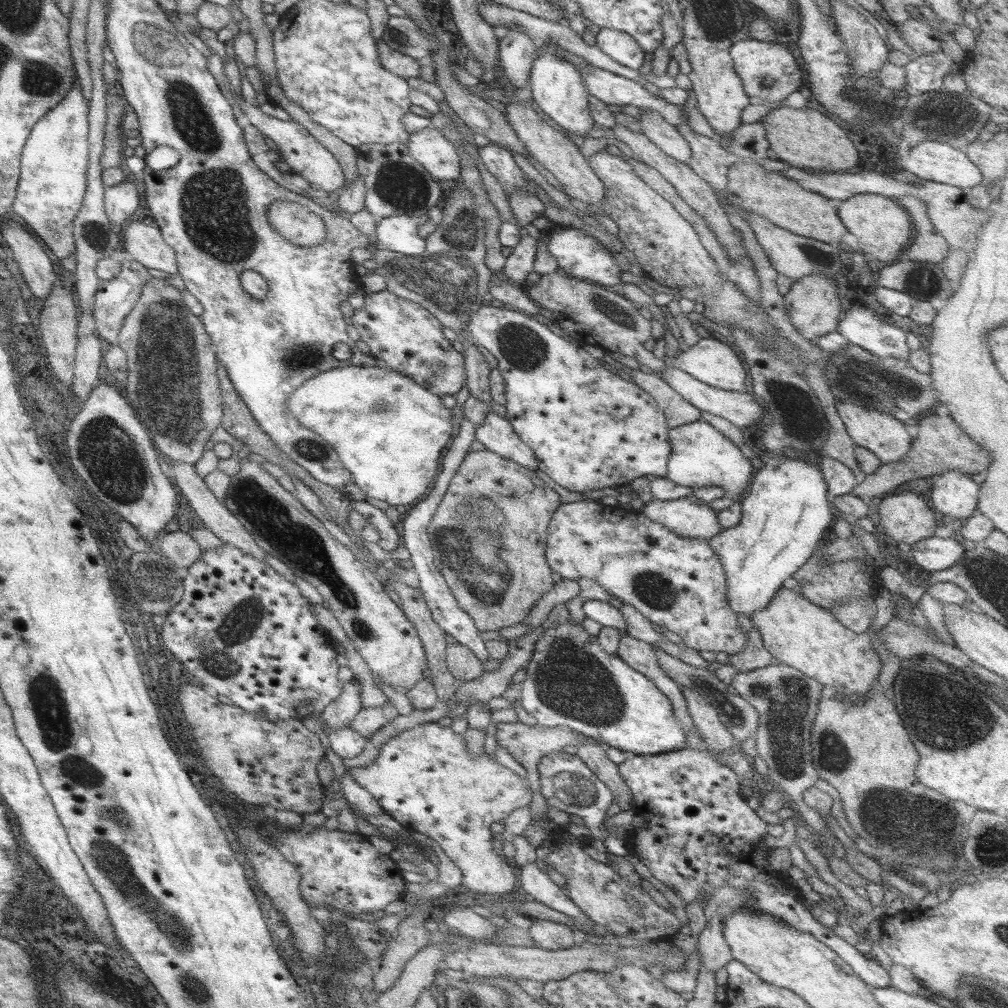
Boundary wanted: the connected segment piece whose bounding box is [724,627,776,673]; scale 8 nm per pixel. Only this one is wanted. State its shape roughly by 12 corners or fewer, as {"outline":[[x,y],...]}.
{"outline":[[754,627],[742,650],[728,656],[738,673],[776,664]]}

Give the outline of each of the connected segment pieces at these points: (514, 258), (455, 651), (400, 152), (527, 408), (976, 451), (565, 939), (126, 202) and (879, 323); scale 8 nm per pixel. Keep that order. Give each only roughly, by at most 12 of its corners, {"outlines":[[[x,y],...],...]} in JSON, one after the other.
{"outlines":[[[521,237],[501,268],[521,288],[533,272],[537,240]],[[448,644],[447,670],[458,682],[476,680],[484,664],[466,646]],[[362,144],[357,170],[376,222],[439,206],[443,190],[407,144]],[[513,309],[469,318],[507,420],[582,493],[667,475],[657,402]],[[952,417],[921,418],[900,462],[851,490],[881,499],[908,480],[947,470],[987,472],[988,451]],[[546,918],[532,920],[528,936],[546,950],[570,948],[577,935]],[[130,180],[105,189],[110,224],[135,215],[140,194]],[[871,309],[846,311],[837,331],[878,358],[909,360],[906,333]]]}

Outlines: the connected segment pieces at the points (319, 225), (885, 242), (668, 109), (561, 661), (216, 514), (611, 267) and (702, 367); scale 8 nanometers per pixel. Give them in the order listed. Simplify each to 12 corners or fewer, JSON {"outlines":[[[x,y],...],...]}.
{"outlines":[[[274,201],[266,222],[286,240],[313,247],[324,221],[304,205]],[[878,194],[837,212],[862,252],[888,264],[913,235],[902,206]],[[590,65],[589,96],[637,106],[670,124],[686,121],[684,104],[670,104],[633,80]],[[580,622],[536,640],[538,726],[627,756],[686,742],[670,700]],[[174,461],[173,484],[223,543],[265,562],[266,553],[206,486],[194,465]],[[556,224],[544,232],[564,274],[602,287],[623,275],[600,241]],[[718,338],[664,357],[714,388],[745,390],[748,370]]]}

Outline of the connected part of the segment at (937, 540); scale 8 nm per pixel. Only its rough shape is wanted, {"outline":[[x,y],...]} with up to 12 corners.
{"outline":[[952,536],[911,546],[915,566],[929,573],[956,566],[965,549]]}

